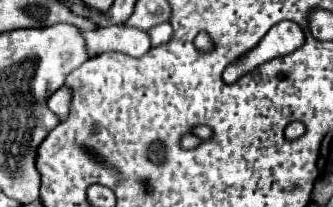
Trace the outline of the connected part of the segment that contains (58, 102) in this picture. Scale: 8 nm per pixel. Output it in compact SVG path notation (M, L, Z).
M65 85L49 97L49 109L53 113L57 113L63 121L67 119L67 115L69 115L69 89L65 89Z

